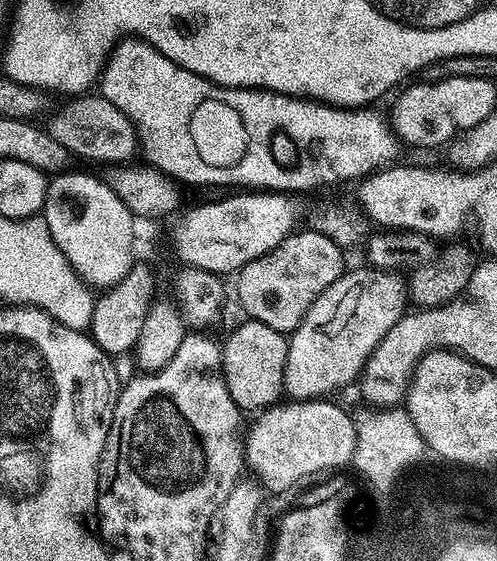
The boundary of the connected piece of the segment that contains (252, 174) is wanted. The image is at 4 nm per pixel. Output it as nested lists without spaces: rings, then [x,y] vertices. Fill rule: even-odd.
[[[135,36],[125,37],[116,42],[108,61],[104,63],[98,79],[99,93],[114,108],[118,108],[126,117],[136,125],[136,135],[142,154],[145,154],[147,165],[155,167],[177,183],[188,186],[232,186],[228,188],[252,188],[248,186],[261,186],[264,192],[300,192],[296,190],[320,190],[322,182],[330,182],[340,178],[345,184],[363,180],[369,174],[389,165],[396,154],[398,137],[390,125],[389,119],[384,118],[376,108],[345,108],[342,106],[327,106],[325,102],[313,102],[306,98],[292,98],[289,94],[275,94],[273,90],[254,90],[251,88],[237,88],[235,86],[218,86],[209,78],[198,76],[162,56],[153,46],[142,38]],[[224,110],[228,110],[228,122],[242,126],[244,134],[250,134],[248,144],[266,146],[269,132],[281,130],[287,132],[296,130],[296,120],[300,118],[300,140],[306,136],[310,144],[304,152],[304,172],[298,176],[286,176],[286,172],[272,164],[268,152],[254,160],[254,168],[238,162],[242,154],[226,154],[224,140],[220,140],[220,126]]]

